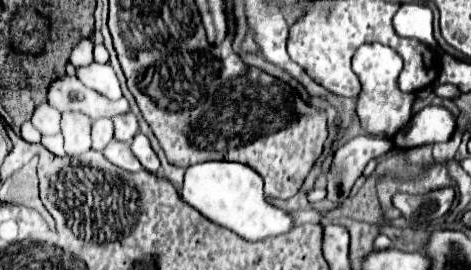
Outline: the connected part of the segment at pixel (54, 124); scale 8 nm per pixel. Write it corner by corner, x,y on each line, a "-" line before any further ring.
40,104
34,114
32,120
34,128
38,128
40,132
60,132
60,112
56,108
52,108
50,104

